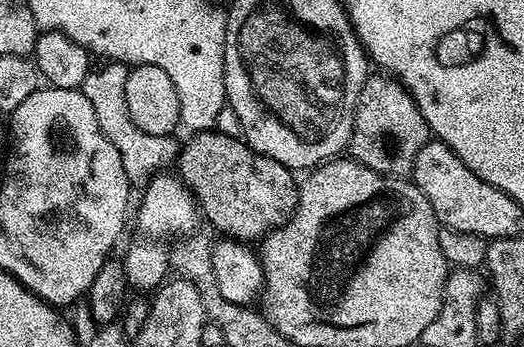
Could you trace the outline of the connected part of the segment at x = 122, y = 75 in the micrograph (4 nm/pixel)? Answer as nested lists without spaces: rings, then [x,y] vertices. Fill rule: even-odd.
[[[122,62],[101,63],[98,69],[97,66],[90,68],[80,90],[83,95],[87,95],[87,99],[91,99],[91,107],[95,107],[95,117],[99,119],[101,130],[107,135],[107,139],[111,139],[111,143],[115,143],[115,149],[123,159],[123,169],[127,171],[130,186],[144,187],[149,185],[158,173],[168,170],[176,162],[179,141],[176,141],[178,138],[173,135],[149,135],[135,125],[125,94],[128,75],[129,69]]]

